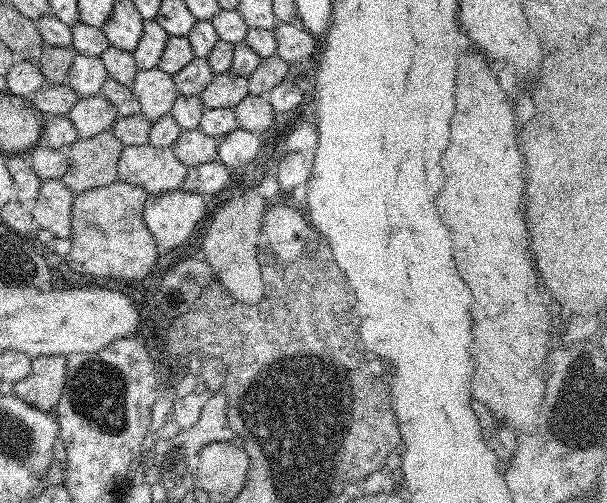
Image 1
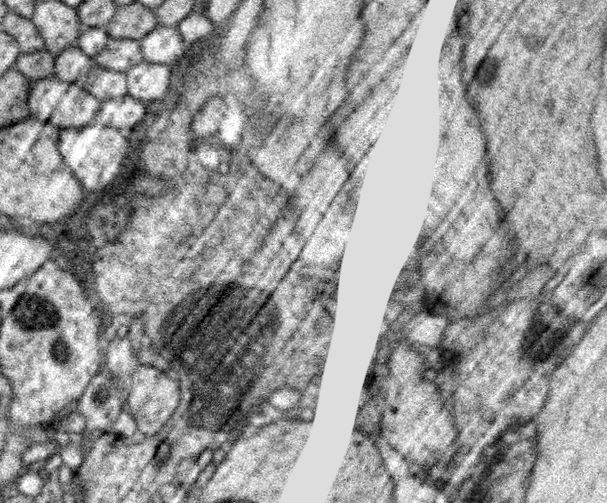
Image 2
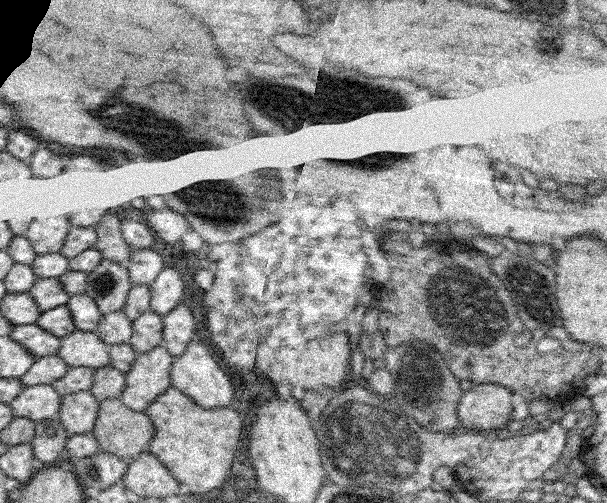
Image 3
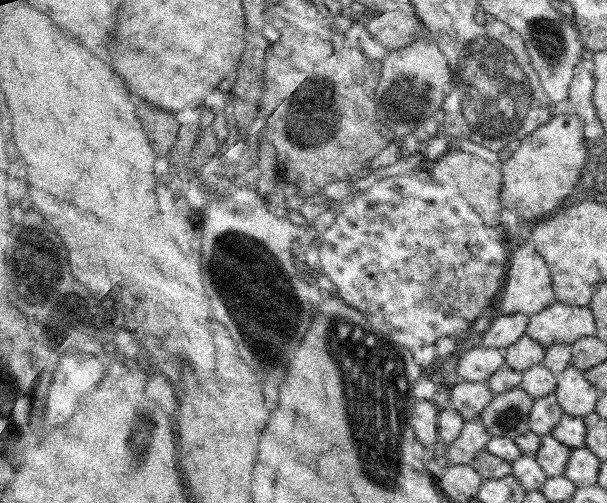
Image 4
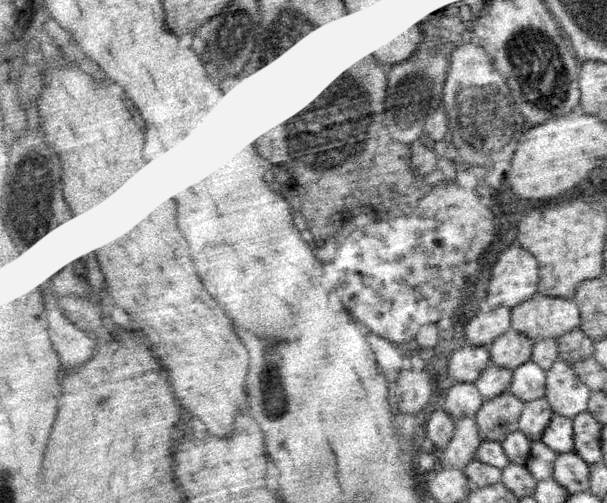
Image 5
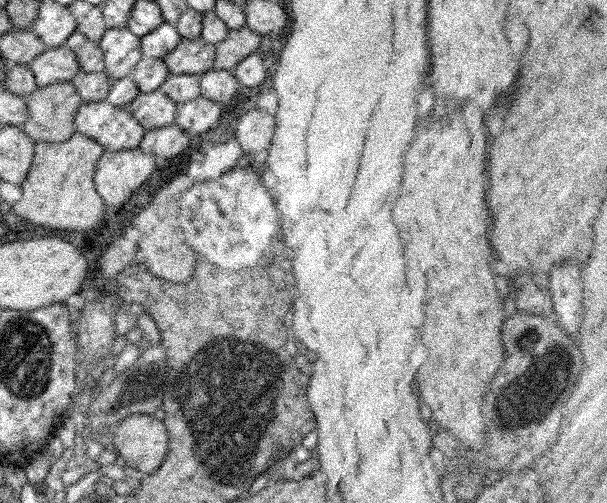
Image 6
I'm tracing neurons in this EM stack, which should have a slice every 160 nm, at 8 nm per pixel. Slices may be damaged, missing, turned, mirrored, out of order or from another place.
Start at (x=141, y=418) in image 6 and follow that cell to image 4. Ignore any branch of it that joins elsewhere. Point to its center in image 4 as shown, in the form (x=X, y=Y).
(x=392, y=21)

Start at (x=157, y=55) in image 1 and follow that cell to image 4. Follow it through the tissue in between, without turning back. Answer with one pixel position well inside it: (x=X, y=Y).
(x=597, y=439)

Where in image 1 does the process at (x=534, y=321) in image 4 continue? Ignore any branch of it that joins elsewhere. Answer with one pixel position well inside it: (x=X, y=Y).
(x=156, y=170)

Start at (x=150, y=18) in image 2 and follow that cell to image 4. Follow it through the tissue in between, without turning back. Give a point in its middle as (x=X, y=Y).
(x=505, y=414)

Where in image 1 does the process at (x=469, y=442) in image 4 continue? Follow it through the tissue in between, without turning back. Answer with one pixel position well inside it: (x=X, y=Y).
(x=273, y=70)

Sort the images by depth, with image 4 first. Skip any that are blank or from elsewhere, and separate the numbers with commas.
4, 3, 5, 6, 1, 2

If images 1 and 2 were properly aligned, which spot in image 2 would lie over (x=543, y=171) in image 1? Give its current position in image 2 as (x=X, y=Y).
(x=500, y=98)

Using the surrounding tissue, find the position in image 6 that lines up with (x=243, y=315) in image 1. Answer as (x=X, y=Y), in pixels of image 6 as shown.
(x=177, y=289)

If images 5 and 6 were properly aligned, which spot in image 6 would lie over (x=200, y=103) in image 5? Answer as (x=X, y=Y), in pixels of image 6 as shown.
(x=343, y=410)

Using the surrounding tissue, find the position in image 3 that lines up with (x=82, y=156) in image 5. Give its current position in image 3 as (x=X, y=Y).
(x=538, y=63)

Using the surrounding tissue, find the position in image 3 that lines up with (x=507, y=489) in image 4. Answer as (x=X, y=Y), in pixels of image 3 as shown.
(x=48, y=235)

